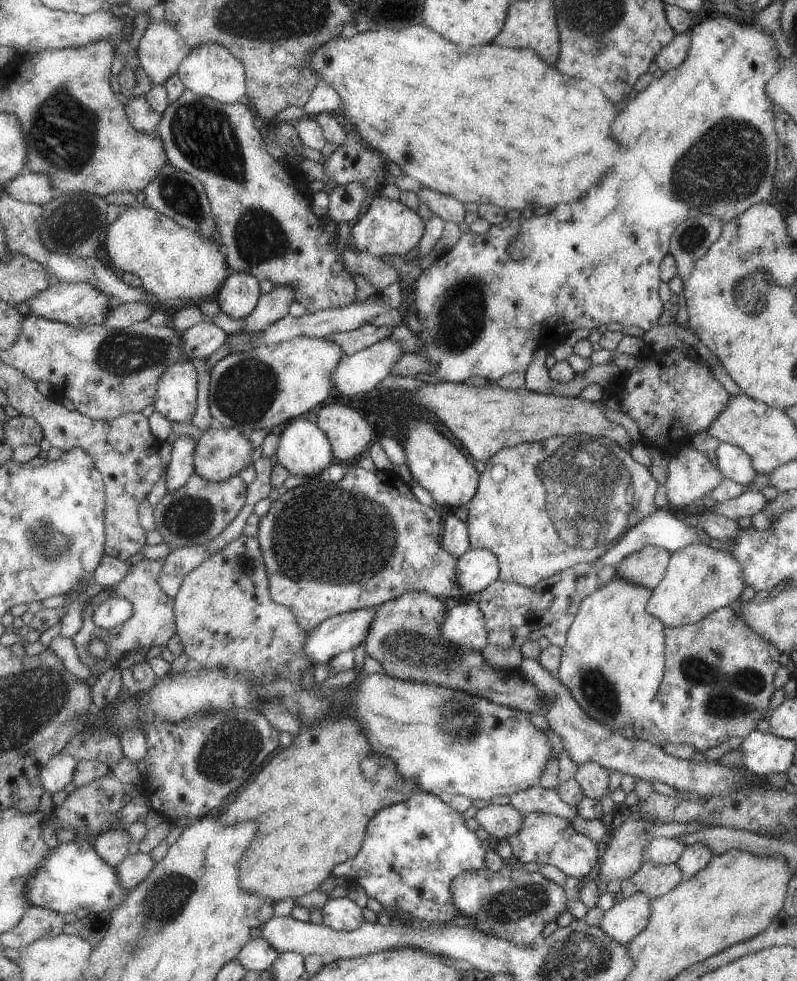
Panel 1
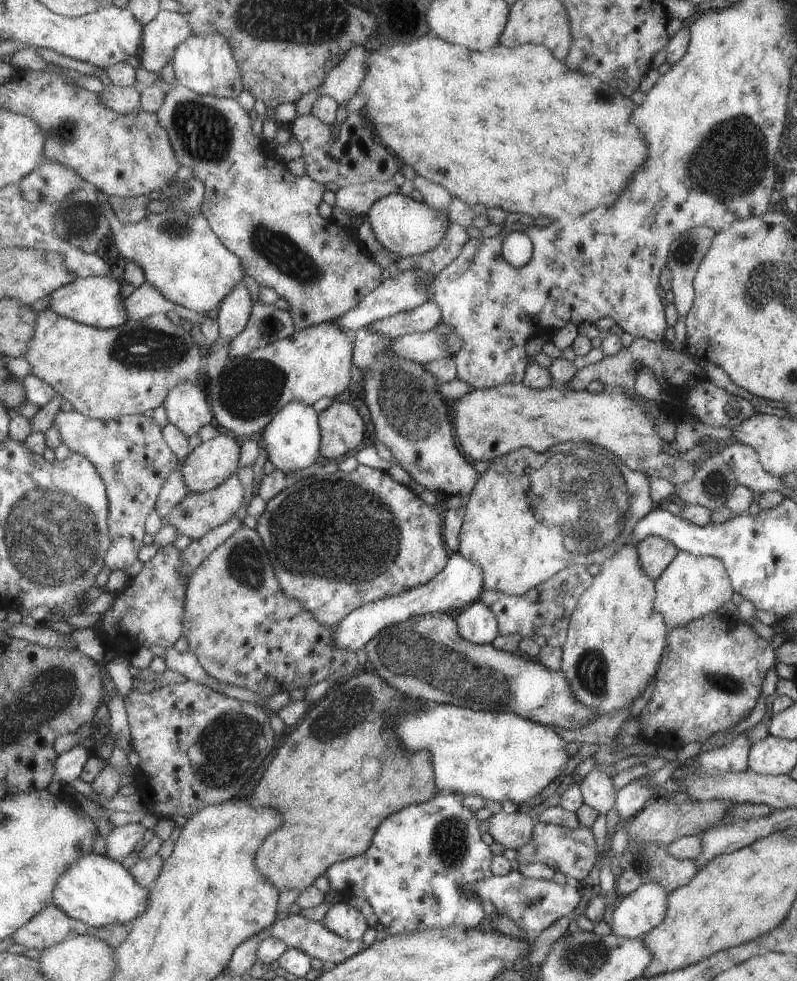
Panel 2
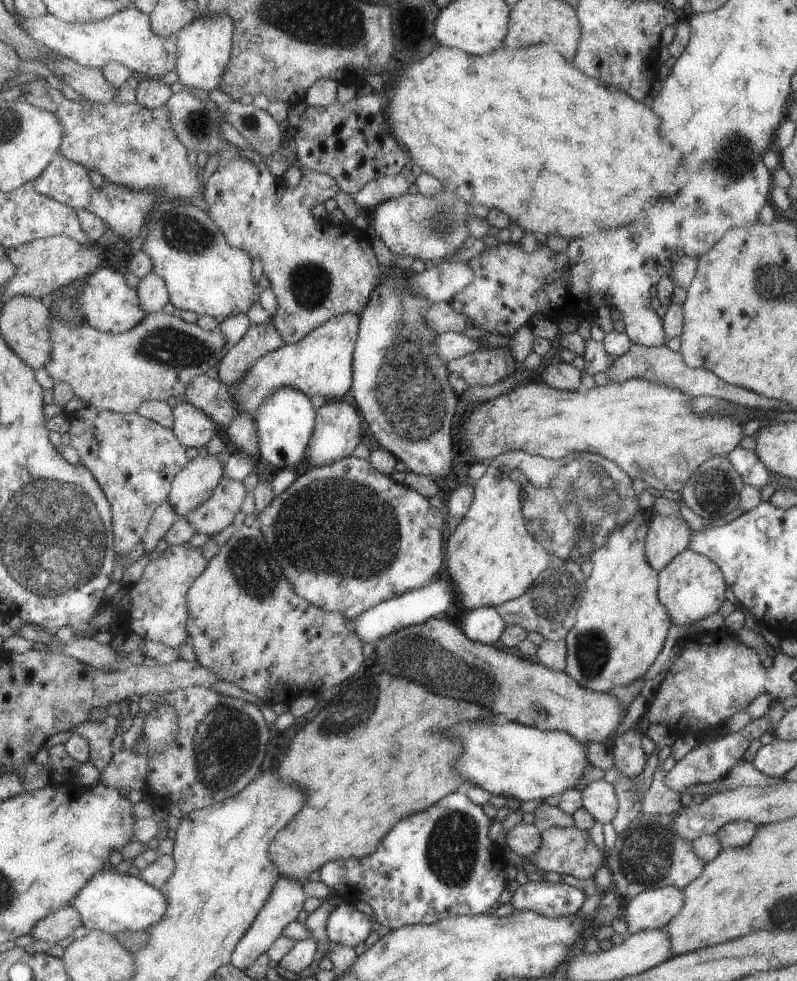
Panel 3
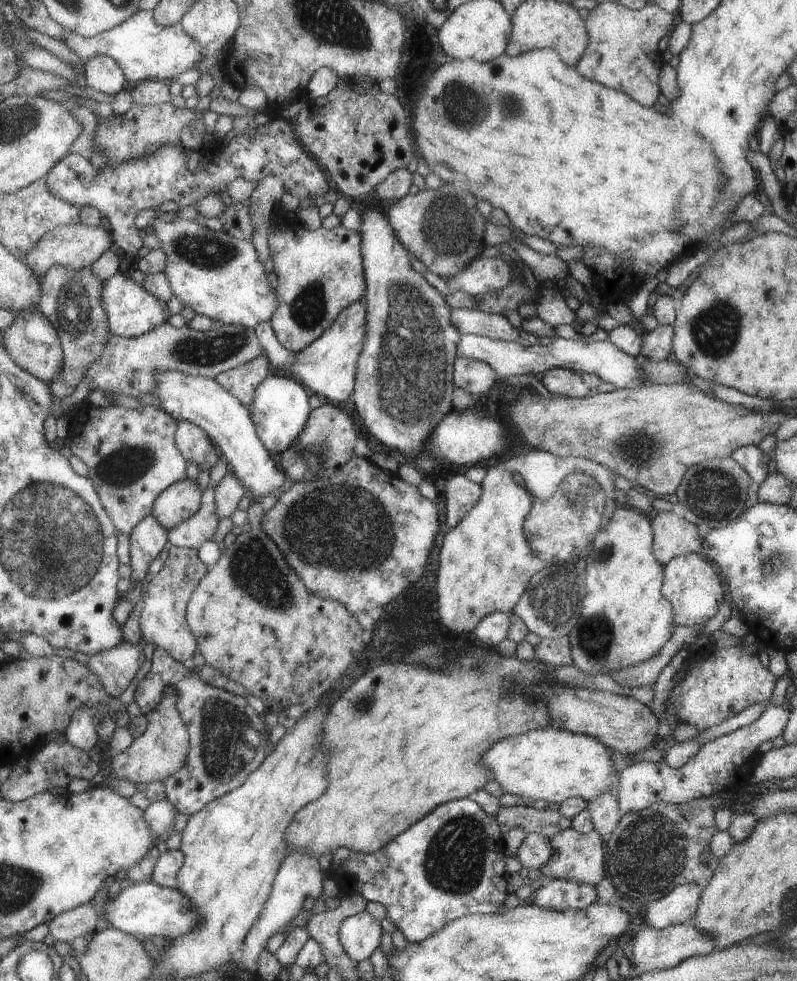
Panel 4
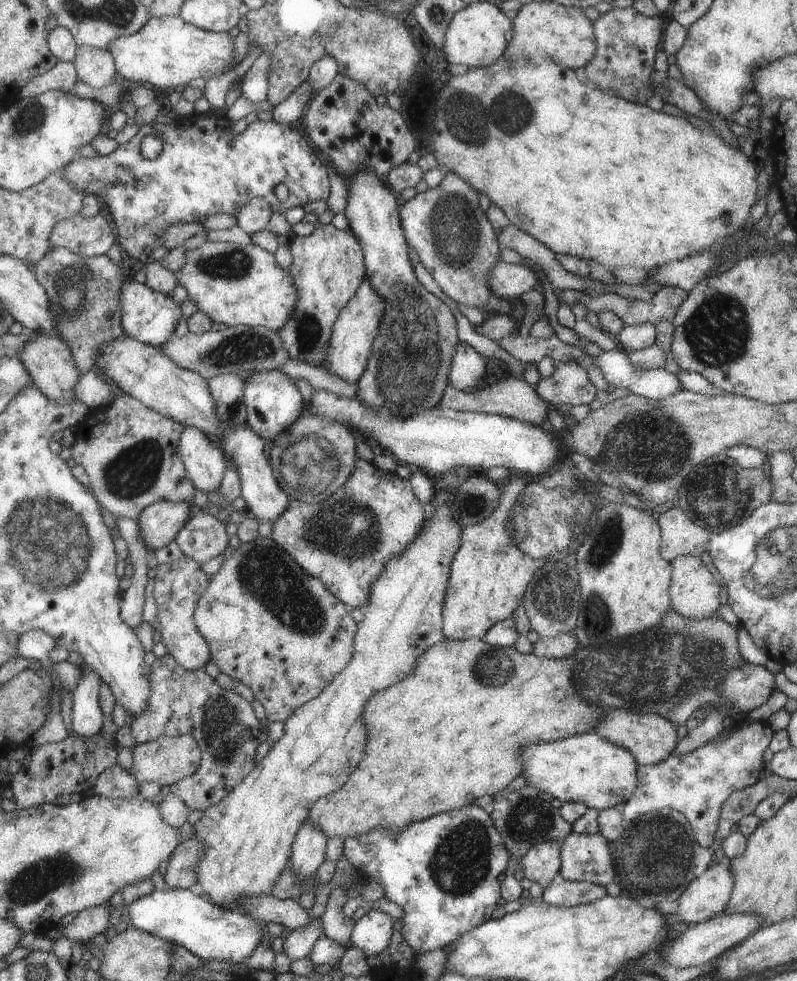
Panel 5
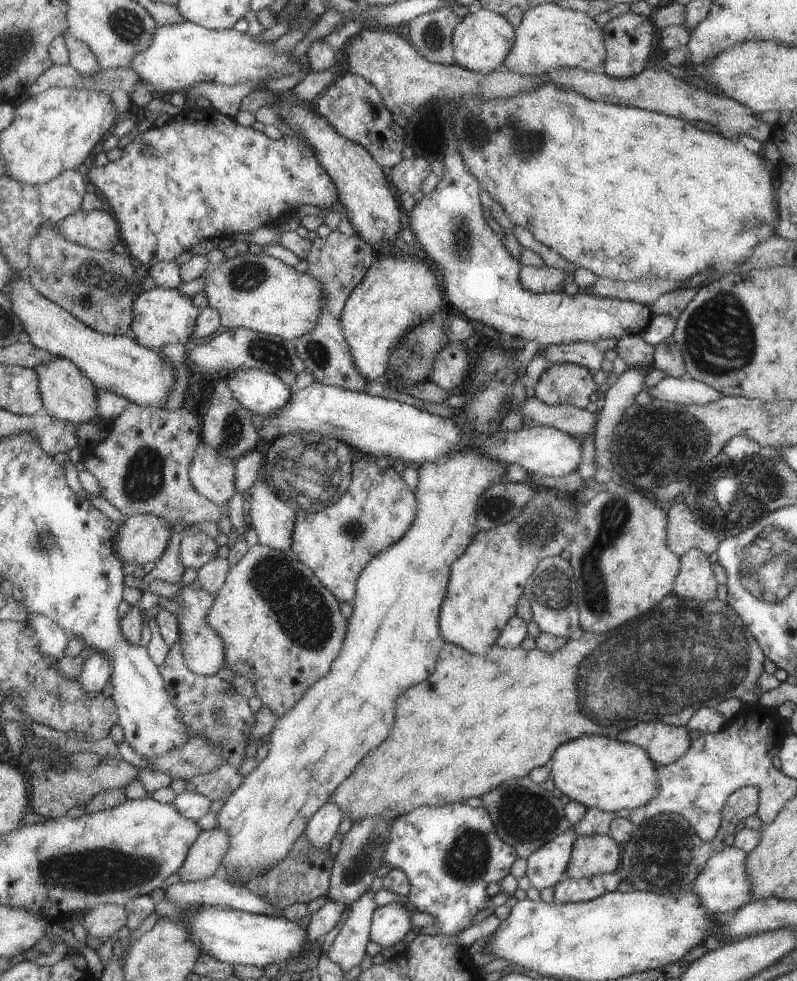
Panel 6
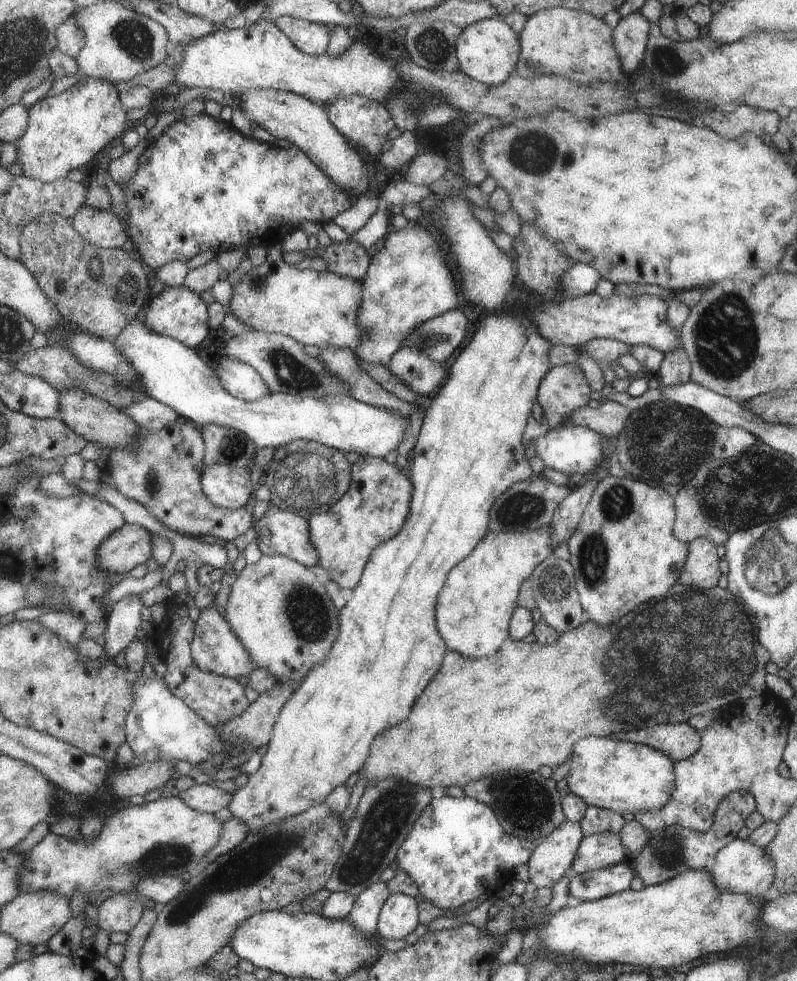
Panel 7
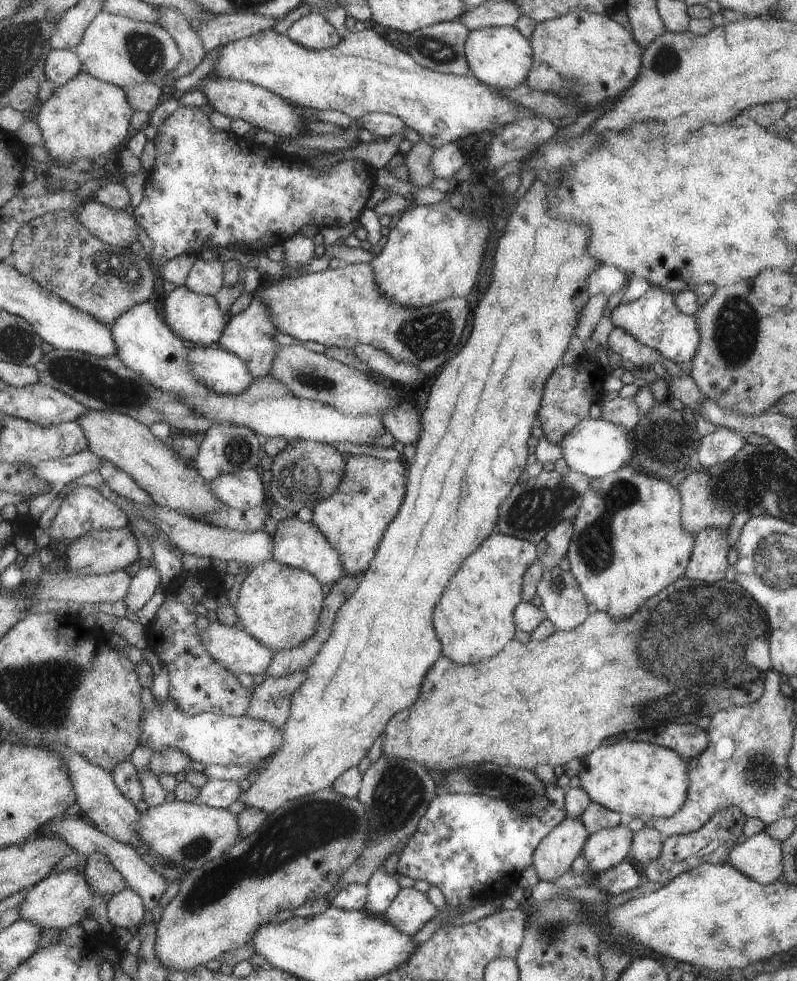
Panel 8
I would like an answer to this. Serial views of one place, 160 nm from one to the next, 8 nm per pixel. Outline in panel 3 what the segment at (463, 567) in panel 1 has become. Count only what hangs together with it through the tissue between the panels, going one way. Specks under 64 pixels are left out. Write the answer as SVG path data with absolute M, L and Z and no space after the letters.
M445 575L440 576L428 583L427 586L407 591L405 594L400 594L397 598L381 601L378 605L359 613L357 617L352 619L356 626L354 630L356 635L363 639L363 642L374 643L400 628L426 621L429 617L434 617L438 614L443 614L449 608L449 605L456 604L457 600L458 597L449 578Z

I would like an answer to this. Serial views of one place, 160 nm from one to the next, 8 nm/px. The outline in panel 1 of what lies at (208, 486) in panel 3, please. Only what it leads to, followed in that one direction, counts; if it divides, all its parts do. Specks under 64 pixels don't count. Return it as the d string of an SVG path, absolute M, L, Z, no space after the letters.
M224 426L219 430L209 429L196 444L195 473L210 481L221 482L230 479L253 462L253 449L249 435L238 428Z

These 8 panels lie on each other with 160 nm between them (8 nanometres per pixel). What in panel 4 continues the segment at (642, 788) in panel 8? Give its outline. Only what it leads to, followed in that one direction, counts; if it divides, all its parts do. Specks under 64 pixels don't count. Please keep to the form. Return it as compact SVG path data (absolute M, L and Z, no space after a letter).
M553 727L535 728L493 742L479 758L487 768L490 780L501 786L503 793L546 803L561 803L565 798L578 797L586 802L609 792L617 783L609 749L599 739Z

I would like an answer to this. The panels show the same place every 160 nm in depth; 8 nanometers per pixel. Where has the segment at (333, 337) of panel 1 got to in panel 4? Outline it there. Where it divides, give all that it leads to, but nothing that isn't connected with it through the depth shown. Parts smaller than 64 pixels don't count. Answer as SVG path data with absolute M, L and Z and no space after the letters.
M452 309L450 321L461 334L517 342L521 346L542 345L541 338L523 330L513 328L504 316L485 314L475 309Z

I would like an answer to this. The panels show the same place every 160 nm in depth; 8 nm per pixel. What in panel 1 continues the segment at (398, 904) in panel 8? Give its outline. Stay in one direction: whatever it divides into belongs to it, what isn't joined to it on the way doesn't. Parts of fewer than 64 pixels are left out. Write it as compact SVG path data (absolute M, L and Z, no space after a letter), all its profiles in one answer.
M347 897L327 899L320 913L322 924L336 931L352 931L363 924L361 910Z

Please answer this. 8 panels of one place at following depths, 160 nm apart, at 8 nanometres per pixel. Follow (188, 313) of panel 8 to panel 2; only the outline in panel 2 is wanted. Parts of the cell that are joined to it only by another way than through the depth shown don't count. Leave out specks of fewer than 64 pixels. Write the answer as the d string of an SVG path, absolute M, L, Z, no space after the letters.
M112 273L107 276L79 277L72 283L58 288L51 296L49 309L81 324L114 329L131 319L126 307L127 298L123 298L121 294L121 281L117 280Z

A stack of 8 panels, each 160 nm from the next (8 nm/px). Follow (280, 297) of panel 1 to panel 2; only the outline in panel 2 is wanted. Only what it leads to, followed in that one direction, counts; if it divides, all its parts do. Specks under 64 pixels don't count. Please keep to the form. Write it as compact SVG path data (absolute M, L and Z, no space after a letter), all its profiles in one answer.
M257 302L246 329L230 344L230 358L244 357L254 350L288 337L294 329L287 311Z

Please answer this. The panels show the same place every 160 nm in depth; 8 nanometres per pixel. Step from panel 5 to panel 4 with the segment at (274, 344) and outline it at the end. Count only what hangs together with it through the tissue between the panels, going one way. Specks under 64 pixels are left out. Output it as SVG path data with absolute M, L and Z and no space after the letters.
M167 322L160 326L155 326L151 332L137 336L136 338L119 337L116 335L109 336L103 354L93 360L93 364L87 368L85 378L89 380L89 390L103 390L105 394L109 392L109 396L119 396L123 394L126 397L139 399L141 394L152 394L157 390L157 372L171 372L175 370L187 375L203 376L215 379L219 374L231 368L237 368L257 356L263 354L263 344L259 340L259 336L255 329L247 328L239 324L218 324L214 330L197 331L191 329L190 325L182 328L175 328Z

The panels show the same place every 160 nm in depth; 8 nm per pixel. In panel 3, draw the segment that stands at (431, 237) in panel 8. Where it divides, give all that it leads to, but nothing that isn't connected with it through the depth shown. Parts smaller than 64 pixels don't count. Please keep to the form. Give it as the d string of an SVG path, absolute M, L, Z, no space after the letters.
M341 313L307 333L301 341L282 344L274 351L263 355L245 375L243 382L231 387L240 409L247 411L258 424L259 407L265 398L281 387L293 387L306 394L307 398L323 396L327 401L341 400L341 396L352 385L351 354L354 354L357 336L357 316L353 313Z

